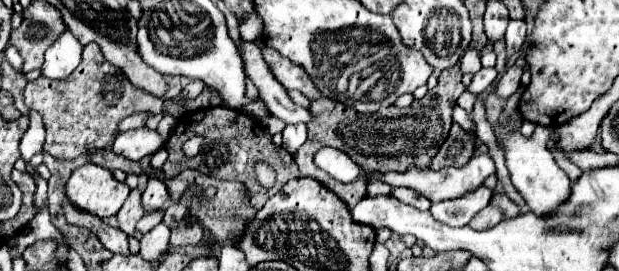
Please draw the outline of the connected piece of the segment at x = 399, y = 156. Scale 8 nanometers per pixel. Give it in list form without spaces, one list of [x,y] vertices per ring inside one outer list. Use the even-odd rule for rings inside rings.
[[[451,66],[439,74],[439,84],[429,90],[421,100],[415,100],[407,108],[383,108],[377,114],[361,114],[353,108],[343,106],[341,102],[319,98],[313,100],[309,110],[313,120],[307,124],[309,138],[297,150],[295,162],[301,170],[301,176],[319,176],[321,170],[315,166],[313,156],[323,146],[337,148],[345,152],[363,172],[405,172],[409,166],[427,168],[431,158],[437,154],[439,146],[447,140],[449,128],[453,124],[453,106],[457,98],[463,94],[465,86],[461,84],[459,66]]]

